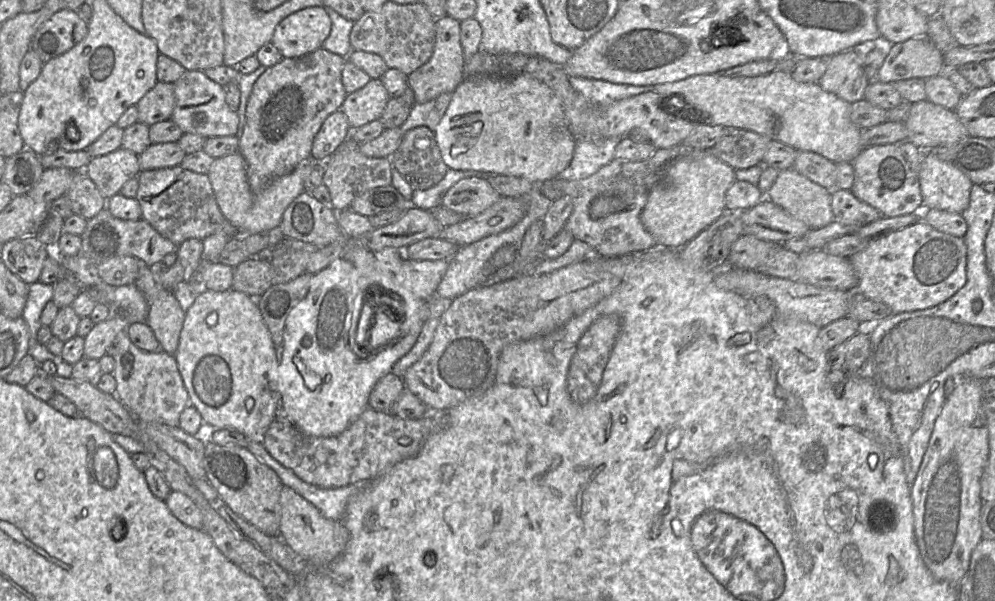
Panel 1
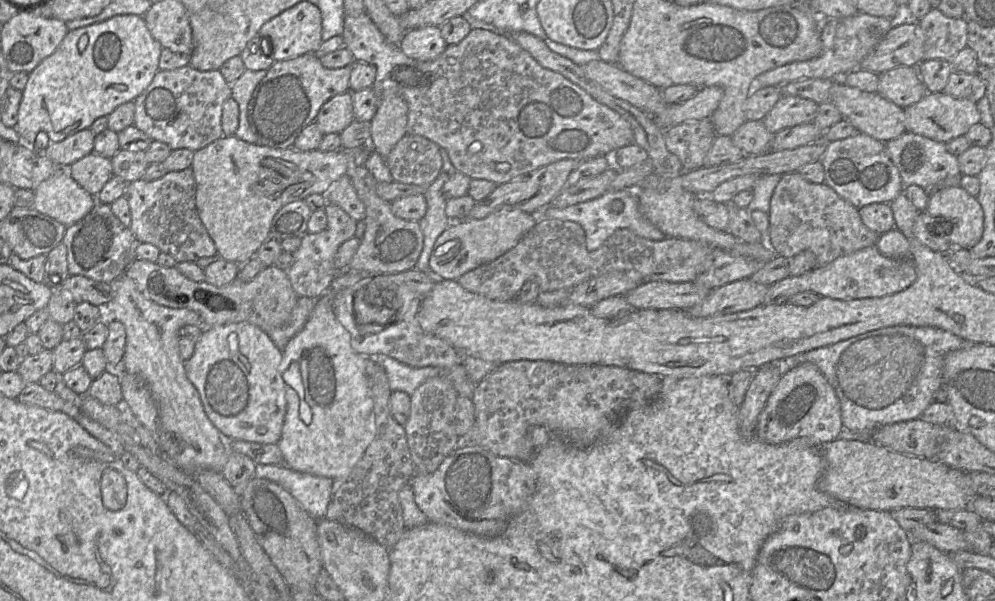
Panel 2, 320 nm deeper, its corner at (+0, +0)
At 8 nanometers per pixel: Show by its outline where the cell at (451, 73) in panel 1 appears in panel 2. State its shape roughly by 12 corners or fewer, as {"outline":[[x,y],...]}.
{"outline":[[440,27],[406,31],[399,46],[409,58],[430,61],[447,43]]}

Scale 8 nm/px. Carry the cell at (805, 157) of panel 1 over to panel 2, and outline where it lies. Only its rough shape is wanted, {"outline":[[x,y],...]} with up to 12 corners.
{"outline":[[762,120],[744,122],[730,137],[747,156],[770,151]]}

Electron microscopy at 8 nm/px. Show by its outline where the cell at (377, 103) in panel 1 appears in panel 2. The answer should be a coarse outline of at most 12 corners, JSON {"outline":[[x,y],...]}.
{"outline":[[348,90],[322,105],[314,122],[324,135],[355,120]]}

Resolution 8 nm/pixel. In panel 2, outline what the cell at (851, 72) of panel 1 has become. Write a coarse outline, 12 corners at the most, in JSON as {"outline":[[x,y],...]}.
{"outline":[[782,96],[762,119],[771,133],[812,122],[818,104]]}

